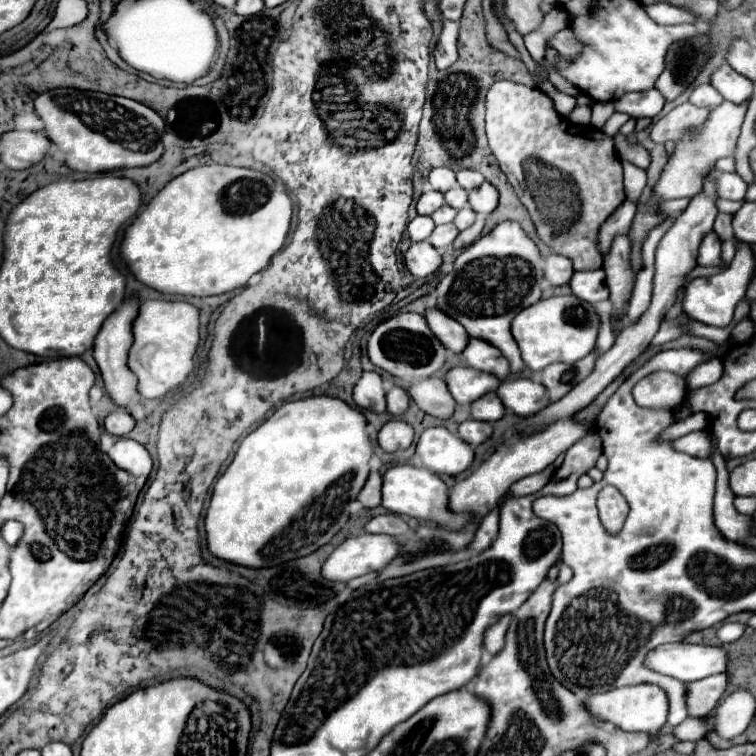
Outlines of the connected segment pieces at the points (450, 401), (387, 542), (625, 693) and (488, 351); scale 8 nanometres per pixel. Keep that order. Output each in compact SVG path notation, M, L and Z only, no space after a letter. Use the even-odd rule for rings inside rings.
M429 377L421 381L413 381L409 387L411 399L429 415L445 421L455 411L455 399L449 395L449 389L443 379Z
M359 535L345 539L323 563L321 575L329 581L347 583L355 577L379 571L397 557L399 539L389 535Z
M653 683L617 687L617 689L611 689L611 691L605 691L587 699L585 705L595 717L607 719L615 723L617 727L621 727L623 731L643 731L643 733L653 733L653 731L657 733L665 725L667 713L669 713L669 701L667 701L665 691L661 691L661 687Z
M471 337L461 357L469 367L483 373L491 373L499 381L505 381L509 377L509 361L501 355L497 347L493 347L491 343L485 343L483 339Z

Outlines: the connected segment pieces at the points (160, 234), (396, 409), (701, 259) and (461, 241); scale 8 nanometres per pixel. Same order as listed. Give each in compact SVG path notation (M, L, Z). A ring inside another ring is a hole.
M205 165L205 167L195 167L179 177L175 177L171 183L167 183L157 197L147 205L147 209L125 229L125 237L121 243L121 255L125 259L125 263L129 265L129 269L135 273L135 277L139 281L143 281L145 285L151 285L157 291L163 293L177 293L177 295L195 295L195 297L205 297L205 295L221 295L239 287L245 287L249 277L255 275L257 271L261 271L269 259L283 247L285 237L289 233L291 227L291 213L293 213L293 201L289 197L289 193L285 189L279 189L277 183L261 173L261 171L253 171L253 169L245 169L245 167L231 167L231 165Z
M393 387L387 393L387 411L391 415L403 415L409 407L409 395L405 393L403 387Z
M713 231L709 235L705 235L705 239L699 247L697 263L705 265L705 267L727 267L727 263L721 259L721 239Z
M477 217L477 221L475 221L471 227L467 227L465 231L459 233L459 237L455 239L453 247L455 247L455 249L465 249L465 247L469 247L469 245L481 235L483 225L485 225L485 217Z

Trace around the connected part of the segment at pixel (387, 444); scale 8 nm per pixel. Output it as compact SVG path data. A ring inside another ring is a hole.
M387 421L379 435L377 435L379 447L387 453L407 449L413 443L413 427L405 421Z

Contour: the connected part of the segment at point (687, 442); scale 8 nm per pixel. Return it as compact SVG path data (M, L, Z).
M693 431L689 435L683 435L673 441L673 449L685 451L693 457L711 457L711 441L705 431Z

